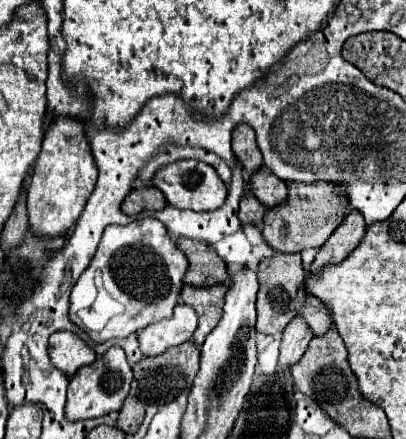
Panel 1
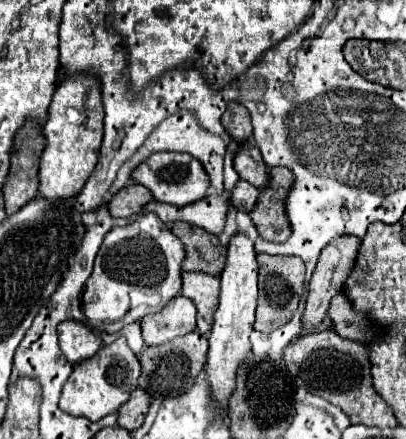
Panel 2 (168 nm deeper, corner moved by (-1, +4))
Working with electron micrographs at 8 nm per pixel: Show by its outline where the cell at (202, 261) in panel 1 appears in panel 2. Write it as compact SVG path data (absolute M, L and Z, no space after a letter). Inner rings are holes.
M172 222L170 230L182 240L186 258L182 262L184 272L206 272L220 276L226 264L226 246L220 244L218 236L206 232L204 228L194 228L194 224Z

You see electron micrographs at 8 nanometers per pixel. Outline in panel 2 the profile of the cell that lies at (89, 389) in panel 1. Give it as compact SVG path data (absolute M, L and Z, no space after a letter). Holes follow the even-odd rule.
M126 338L102 346L90 360L82 360L74 366L68 382L62 388L60 408L72 416L86 416L92 422L98 422L106 414L116 412L136 390L140 376L140 362L134 352L130 352Z

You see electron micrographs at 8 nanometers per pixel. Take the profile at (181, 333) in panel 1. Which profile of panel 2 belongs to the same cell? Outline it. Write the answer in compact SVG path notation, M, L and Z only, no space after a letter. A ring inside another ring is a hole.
M176 296L162 312L142 318L142 336L146 346L168 342L196 330L196 306L184 296Z

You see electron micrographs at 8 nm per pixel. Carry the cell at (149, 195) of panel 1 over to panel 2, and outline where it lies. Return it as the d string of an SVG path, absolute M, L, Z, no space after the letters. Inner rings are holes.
M132 184L132 186L126 186L120 192L116 192L108 200L106 208L108 208L110 216L114 216L114 218L128 218L132 214L140 214L142 206L148 204L150 200L152 200L152 194L146 192L144 186Z

